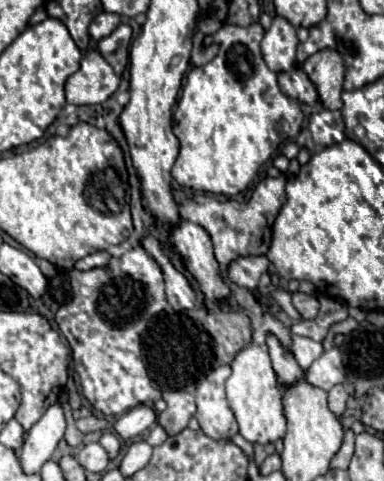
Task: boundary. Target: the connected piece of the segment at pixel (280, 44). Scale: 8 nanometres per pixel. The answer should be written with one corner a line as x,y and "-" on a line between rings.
281,16
273,18
271,28
265,32
261,42
261,52
267,66
273,72
291,72
297,68
297,32
295,28

